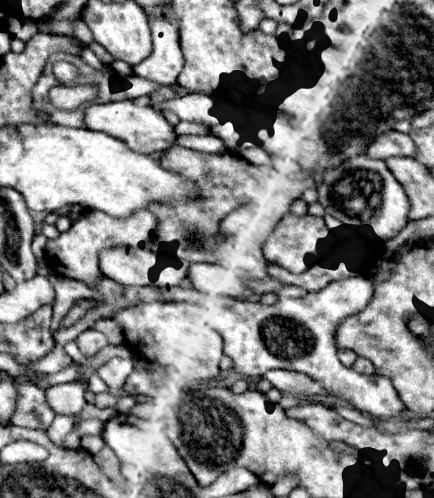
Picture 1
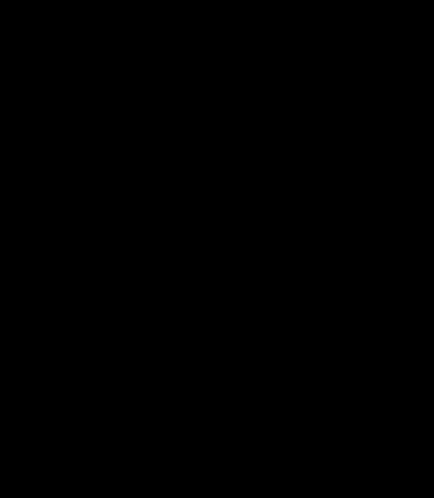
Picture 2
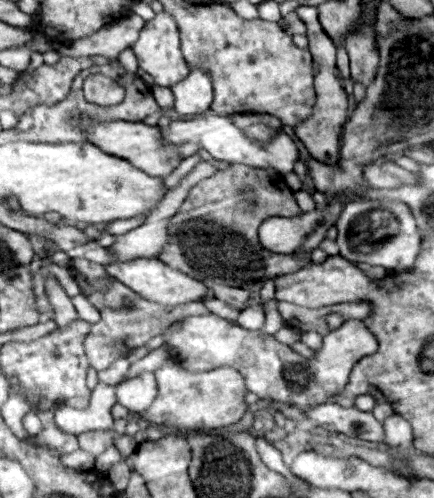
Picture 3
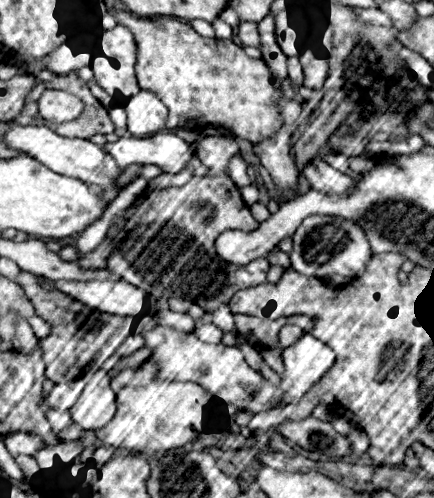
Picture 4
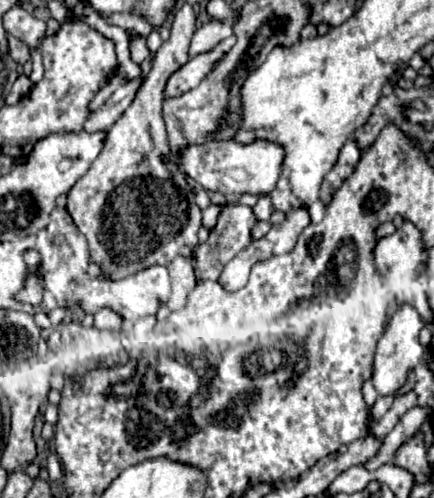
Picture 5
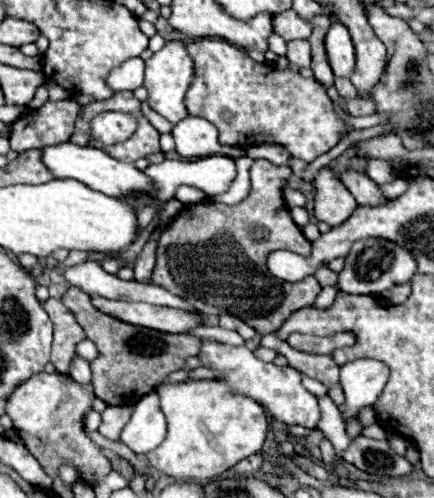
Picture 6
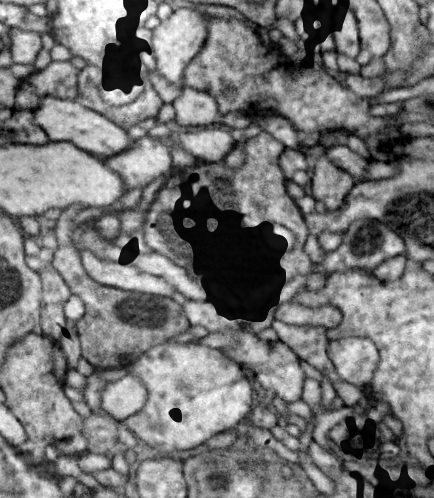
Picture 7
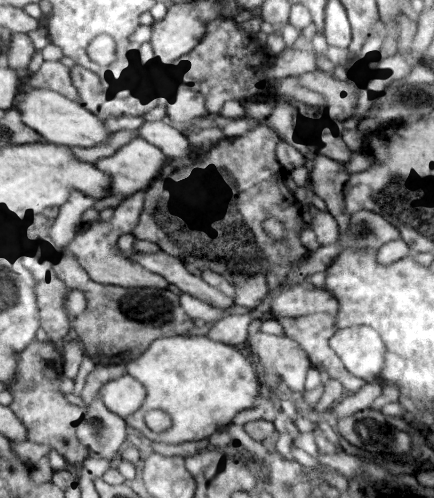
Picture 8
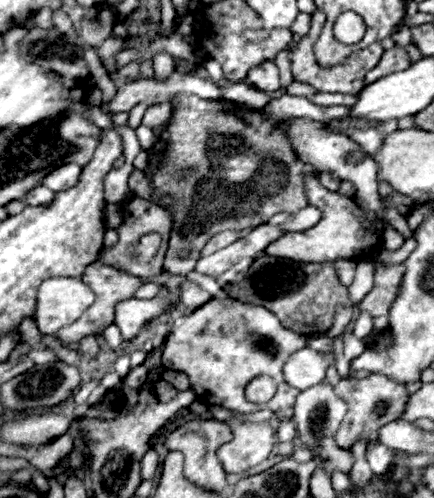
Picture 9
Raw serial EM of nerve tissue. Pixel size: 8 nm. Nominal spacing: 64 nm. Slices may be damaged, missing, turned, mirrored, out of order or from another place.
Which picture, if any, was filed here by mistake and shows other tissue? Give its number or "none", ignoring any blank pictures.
5

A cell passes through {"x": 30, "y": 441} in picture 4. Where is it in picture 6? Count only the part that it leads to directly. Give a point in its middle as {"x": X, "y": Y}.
{"x": 69, "y": 473}

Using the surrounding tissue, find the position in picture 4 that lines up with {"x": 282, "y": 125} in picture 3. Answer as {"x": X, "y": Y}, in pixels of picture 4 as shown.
{"x": 236, "y": 139}

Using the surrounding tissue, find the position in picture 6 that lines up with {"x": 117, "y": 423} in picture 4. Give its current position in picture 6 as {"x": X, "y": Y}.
{"x": 171, "y": 444}

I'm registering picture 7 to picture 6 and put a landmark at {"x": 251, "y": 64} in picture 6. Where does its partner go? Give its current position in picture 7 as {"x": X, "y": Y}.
{"x": 257, "y": 36}

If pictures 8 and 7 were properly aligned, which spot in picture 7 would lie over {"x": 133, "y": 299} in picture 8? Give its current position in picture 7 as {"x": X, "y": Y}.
{"x": 132, "y": 302}

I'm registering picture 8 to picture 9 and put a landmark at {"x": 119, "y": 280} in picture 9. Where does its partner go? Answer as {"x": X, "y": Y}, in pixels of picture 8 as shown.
{"x": 309, "y": 324}

